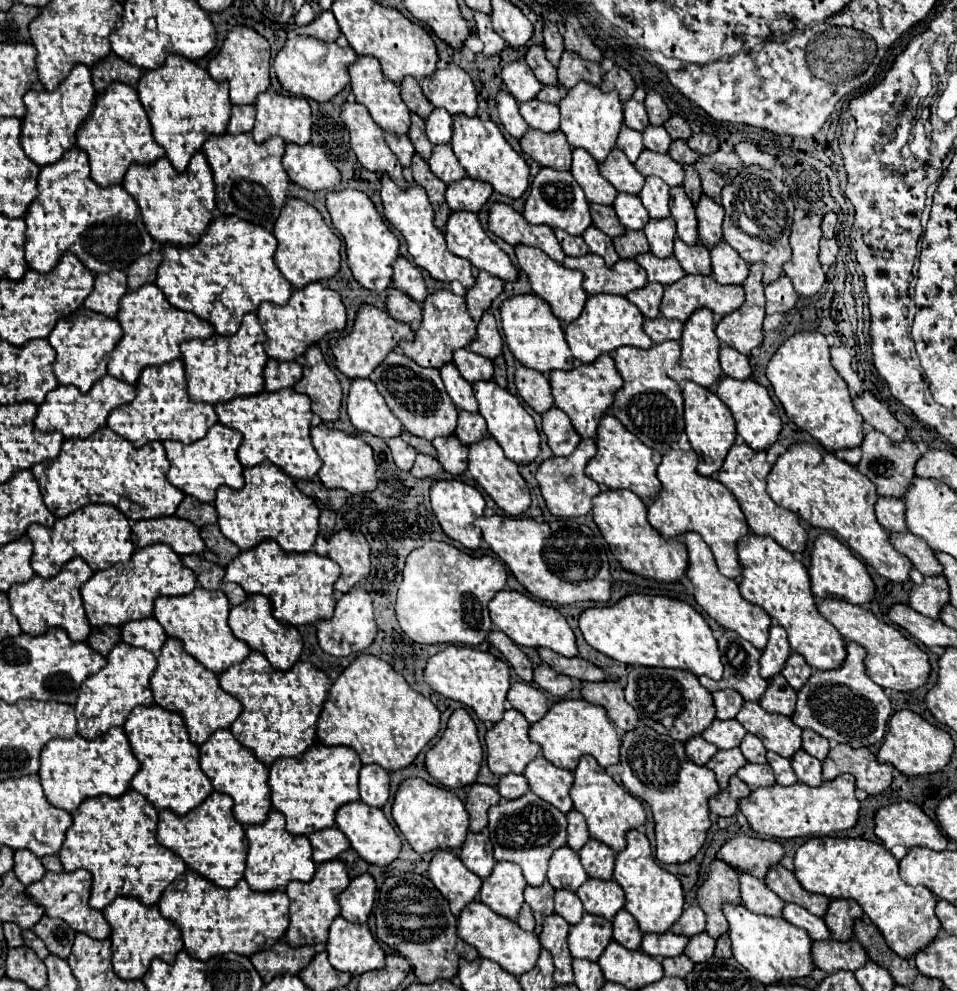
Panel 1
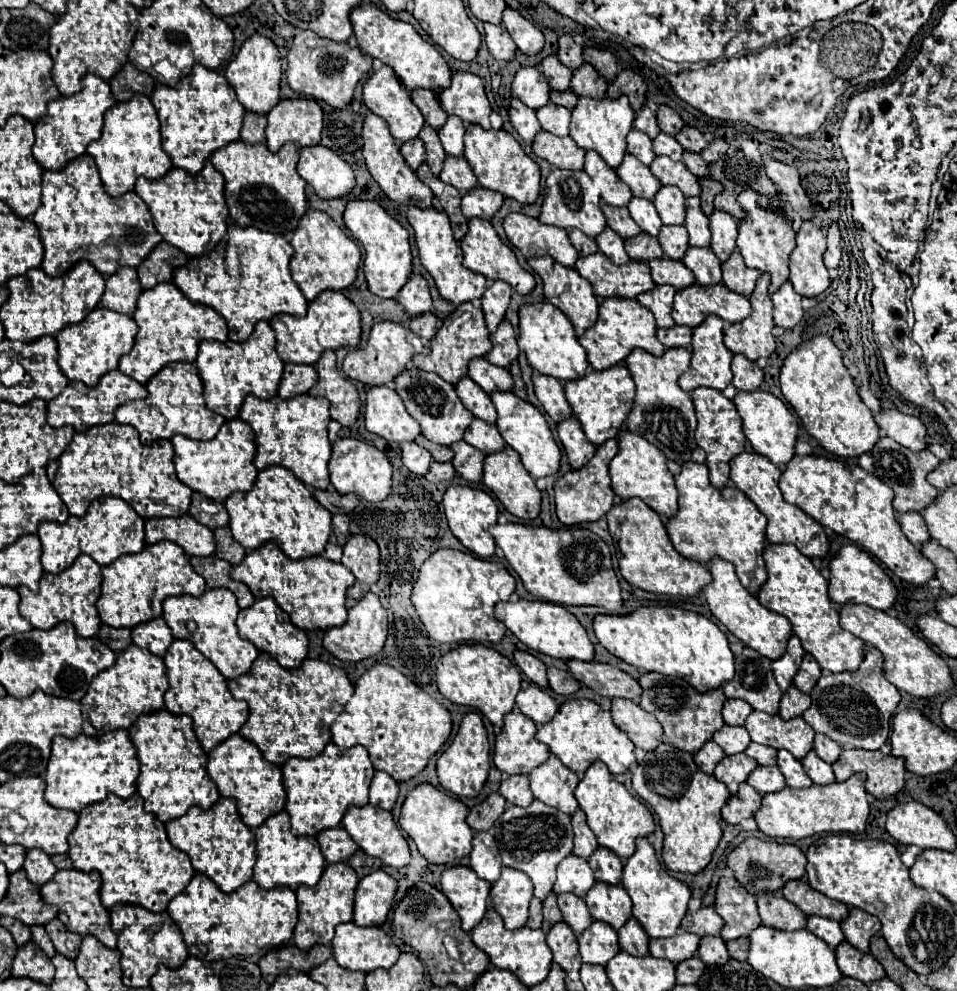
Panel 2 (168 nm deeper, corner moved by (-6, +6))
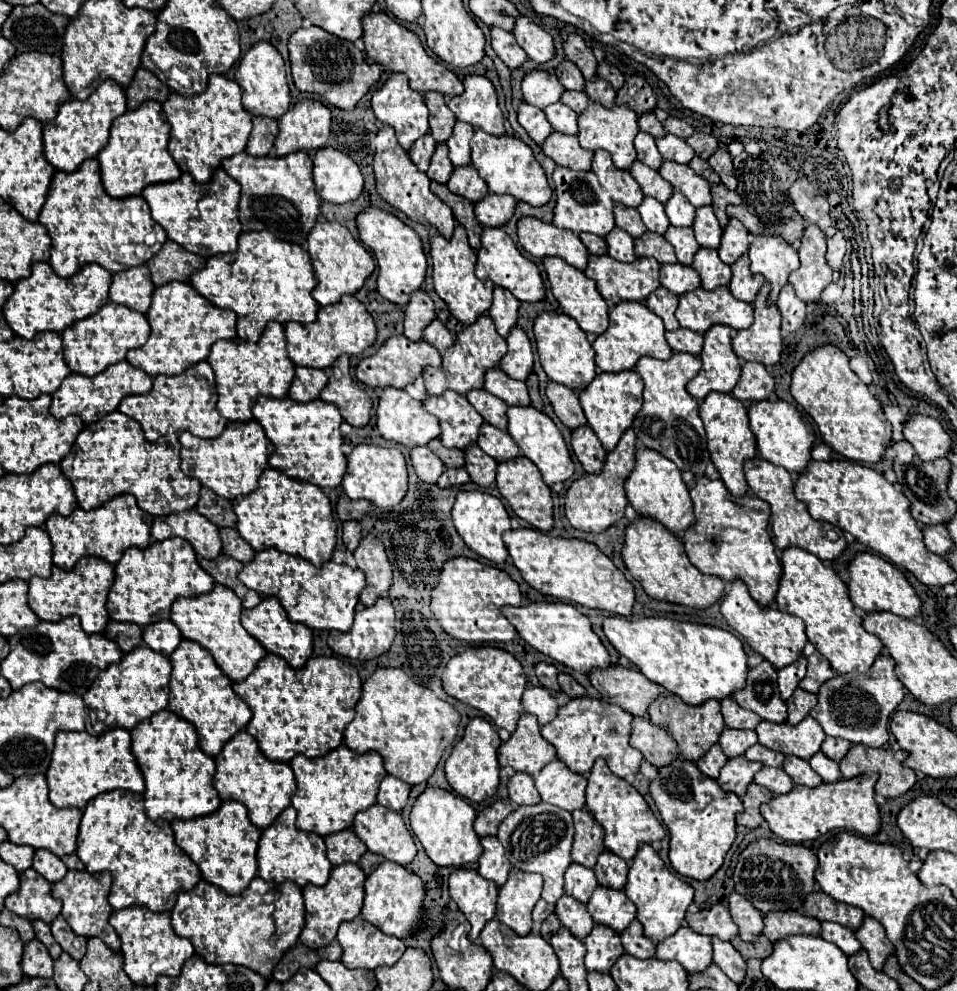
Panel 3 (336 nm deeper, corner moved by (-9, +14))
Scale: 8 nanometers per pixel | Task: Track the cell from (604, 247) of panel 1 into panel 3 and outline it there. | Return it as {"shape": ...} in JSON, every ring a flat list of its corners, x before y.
{"shape":[[613,228,611,234,605,236,605,240,607,240,607,246,609,246,609,254,615,260,621,260,621,262,633,262,635,260,633,238,625,230]]}

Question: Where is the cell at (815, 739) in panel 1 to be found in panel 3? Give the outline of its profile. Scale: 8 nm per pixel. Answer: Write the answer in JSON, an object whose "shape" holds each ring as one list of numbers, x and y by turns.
{"shape":[[825,738,823,740,823,746,821,746,821,752,825,752,831,760,841,760,845,754,847,754,847,750,851,748,851,742,845,742,843,738]]}

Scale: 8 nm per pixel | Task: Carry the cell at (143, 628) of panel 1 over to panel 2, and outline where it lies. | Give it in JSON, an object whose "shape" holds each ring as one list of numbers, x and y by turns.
{"shape":[[164,618,150,620,146,624,140,624,132,630,132,640,136,646,152,652,154,656,164,656,170,644,174,642,174,636,170,628,166,626]]}

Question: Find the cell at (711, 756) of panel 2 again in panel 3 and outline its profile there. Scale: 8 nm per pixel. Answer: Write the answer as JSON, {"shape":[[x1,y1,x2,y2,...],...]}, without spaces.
{"shape":[[713,744,713,746,709,748,709,752,707,752,701,760,697,760,697,766,699,766,699,770,701,770,703,774,707,774,709,778,717,778,719,770,721,770,721,766,723,766,725,762,727,762,727,756,723,754,721,746,719,746,719,744]]}

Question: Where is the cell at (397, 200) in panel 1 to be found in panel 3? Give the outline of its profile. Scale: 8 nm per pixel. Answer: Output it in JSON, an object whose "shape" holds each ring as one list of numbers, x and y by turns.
{"shape":[[455,224,453,236,447,240,441,236,437,230,431,238,431,258,433,258,433,282,435,282,435,292,439,294,441,300,449,306,451,314,461,320,463,324,475,322,479,314,485,314,491,306,491,292,493,292,493,282,479,280,473,274,473,258,475,252,469,246,465,238,465,228,461,224]]}

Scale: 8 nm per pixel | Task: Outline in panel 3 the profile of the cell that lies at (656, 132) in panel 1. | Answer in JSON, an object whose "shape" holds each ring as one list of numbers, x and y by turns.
{"shape":[[665,134,661,138,655,140,661,156,665,160,673,160,673,162,679,162,679,164,689,164,689,160,695,156,693,148,687,146,687,142,675,134]]}

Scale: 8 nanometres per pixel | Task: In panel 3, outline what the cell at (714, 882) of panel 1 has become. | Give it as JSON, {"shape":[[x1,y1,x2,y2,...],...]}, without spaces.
{"shape":[[731,892,729,896,729,914,733,922,739,926,739,938,745,942,753,942,757,934,763,930,763,916,761,912,739,892]]}

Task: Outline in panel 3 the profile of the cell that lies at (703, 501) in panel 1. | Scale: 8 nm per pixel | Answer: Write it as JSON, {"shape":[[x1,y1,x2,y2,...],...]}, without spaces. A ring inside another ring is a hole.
{"shape":[[697,476,695,486,689,488,689,492,693,500,695,524,683,530,681,540,691,564,697,570,715,574,723,580,741,578,747,584,749,594,761,606,773,604,781,578,781,562,767,532,769,506,751,494,739,498,737,504,735,500,731,500,731,494,721,480,709,480,707,476],[747,502,751,502,751,508,745,506]]}

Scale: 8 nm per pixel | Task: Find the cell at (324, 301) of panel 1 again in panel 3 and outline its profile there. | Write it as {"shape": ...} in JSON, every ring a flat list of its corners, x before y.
{"shape":[[343,296,337,304,323,306,317,312,317,320,309,324,301,322,287,322,285,324,287,336,287,350,289,358,297,366,311,366,311,368,327,368,339,354,361,354,369,348,375,340,375,322,367,308,355,296]]}

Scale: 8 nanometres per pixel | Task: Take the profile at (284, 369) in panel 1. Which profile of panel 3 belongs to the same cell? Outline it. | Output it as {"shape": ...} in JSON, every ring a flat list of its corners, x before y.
{"shape":[[297,366,295,378,289,388,289,398,297,400,297,402,315,400,315,398,319,398,319,390,321,390,321,386,325,386,325,382,327,382,325,370]]}

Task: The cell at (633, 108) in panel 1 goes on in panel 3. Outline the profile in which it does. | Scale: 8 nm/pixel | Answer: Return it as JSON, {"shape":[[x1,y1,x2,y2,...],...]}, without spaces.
{"shape":[[645,112,639,116,639,128,647,134,651,134,653,138,661,138,665,134,665,128,661,126,661,122,657,120,657,116,653,112]]}

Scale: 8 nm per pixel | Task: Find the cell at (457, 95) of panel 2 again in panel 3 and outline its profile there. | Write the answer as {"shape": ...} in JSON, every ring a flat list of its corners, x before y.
{"shape":[[469,74,463,78,463,94,453,96,447,106,457,116,457,120,469,122,489,134,505,134,503,114,497,106,497,94,493,84,485,76]]}

